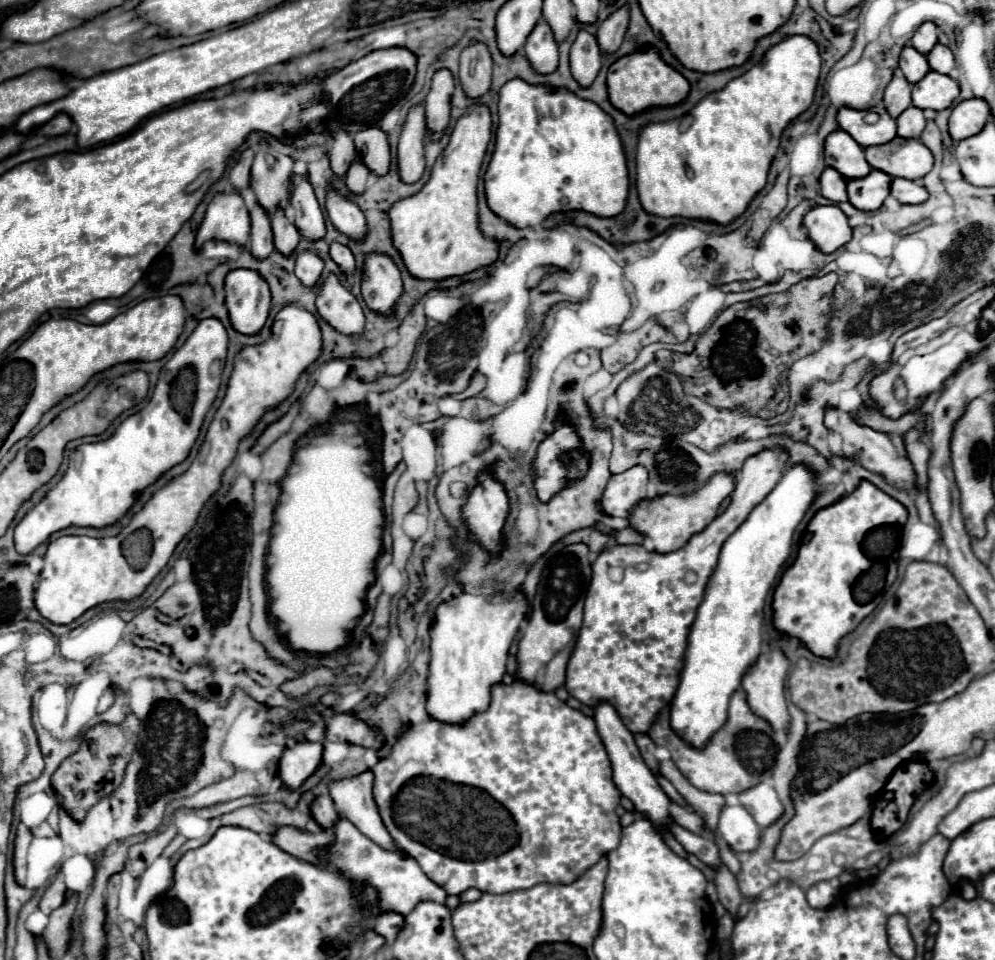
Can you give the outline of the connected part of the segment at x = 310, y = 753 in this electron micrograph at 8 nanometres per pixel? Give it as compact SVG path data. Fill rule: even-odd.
M295 742L281 754L277 774L285 786L297 790L321 764L323 746L319 742Z

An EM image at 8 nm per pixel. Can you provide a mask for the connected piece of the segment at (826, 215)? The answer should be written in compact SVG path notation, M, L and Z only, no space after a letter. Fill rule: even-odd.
M835 204L811 208L805 214L803 224L809 230L809 238L825 254L835 252L837 248L841 248L851 240L851 228L847 224L847 216Z

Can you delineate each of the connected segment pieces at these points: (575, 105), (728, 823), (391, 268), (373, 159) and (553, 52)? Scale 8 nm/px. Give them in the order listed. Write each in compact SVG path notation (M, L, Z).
M521 78L509 80L499 90L499 126L493 160L485 174L489 208L517 228L535 226L559 210L587 210L597 216L617 216L625 208L629 176L621 138L613 118L591 100L583 100L567 88L533 86Z
M725 804L715 832L719 832L719 836L723 836L727 844L731 844L731 850L751 852L759 844L761 828L755 824L753 816L743 806Z
M369 252L365 256L361 292L371 310L377 310L381 314L393 310L395 302L403 292L403 284L401 272L391 256L377 252Z
M365 128L353 136L363 162L379 176L389 172L389 138L381 128Z
M539 20L537 26L533 28L533 32L527 36L525 42L525 54L529 58L529 62L533 64L533 68L541 74L549 74L557 68L557 42L553 38L551 26L545 20Z

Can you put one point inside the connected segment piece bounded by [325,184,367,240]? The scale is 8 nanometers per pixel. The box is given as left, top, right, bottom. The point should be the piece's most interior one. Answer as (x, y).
(346, 216)

